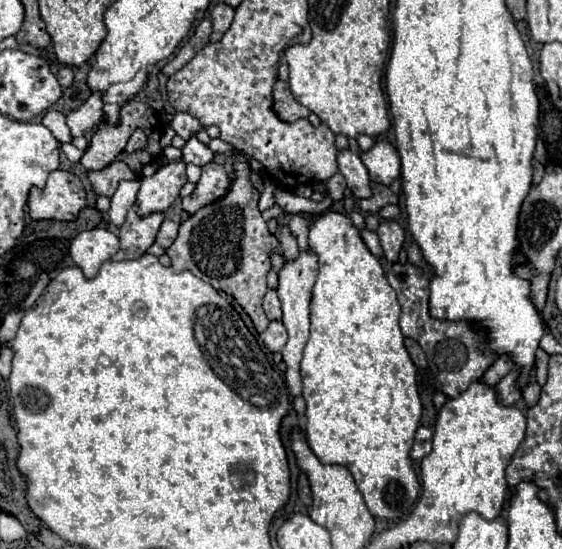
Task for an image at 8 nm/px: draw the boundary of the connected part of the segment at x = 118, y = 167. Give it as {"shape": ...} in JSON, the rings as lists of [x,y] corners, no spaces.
{"shape":[[[114,161],[112,165],[106,165],[100,171],[88,171],[88,179],[90,179],[94,191],[98,195],[106,195],[106,197],[114,195],[116,187],[122,179],[134,179],[134,177],[136,175],[124,161]]]}

